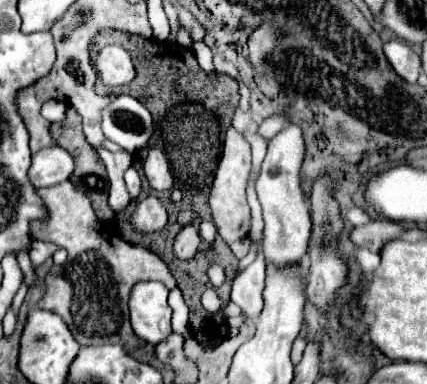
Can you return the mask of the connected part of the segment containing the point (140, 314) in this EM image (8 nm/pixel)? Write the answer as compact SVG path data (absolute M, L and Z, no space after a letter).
M138 282L130 294L132 328L142 340L154 346L172 334L172 308L166 300L168 288L162 282Z

